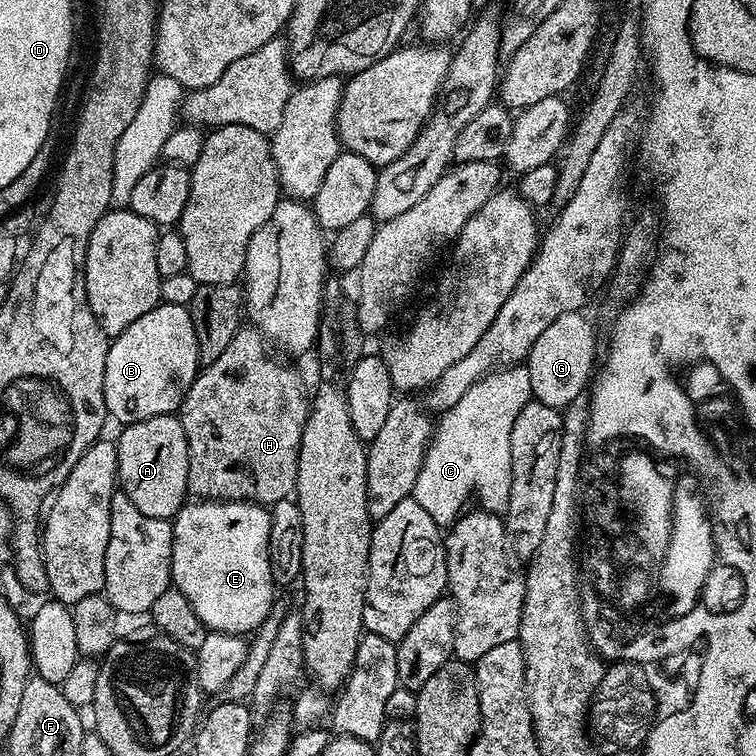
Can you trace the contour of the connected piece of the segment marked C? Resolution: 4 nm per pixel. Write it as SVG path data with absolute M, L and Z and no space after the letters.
M524 366L502 368L487 372L466 394L462 394L459 402L454 402L450 411L439 417L432 433L432 439L425 451L421 472L417 476L414 498L430 518L441 526L448 526L461 515L464 503L476 495L480 499L479 507L486 512L502 514L510 502L510 478L512 463L510 462L510 430L514 430L514 418L522 414L522 406L533 399L530 375Z

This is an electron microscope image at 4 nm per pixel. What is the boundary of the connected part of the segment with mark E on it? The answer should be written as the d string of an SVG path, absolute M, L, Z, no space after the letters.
M193 499L185 503L180 513L171 521L172 525L172 584L182 594L186 594L186 602L194 608L194 614L198 616L209 632L225 632L231 636L247 637L259 627L260 623L270 614L274 601L274 585L270 574L270 558L268 557L268 542L271 511L263 504L253 504L247 500L201 500Z

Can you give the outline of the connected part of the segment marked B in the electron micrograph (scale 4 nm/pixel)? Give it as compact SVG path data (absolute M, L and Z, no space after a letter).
M163 302L157 304L154 310L142 314L138 322L126 326L126 330L108 345L104 401L109 417L123 426L175 413L196 381L200 367L198 338L187 307Z

